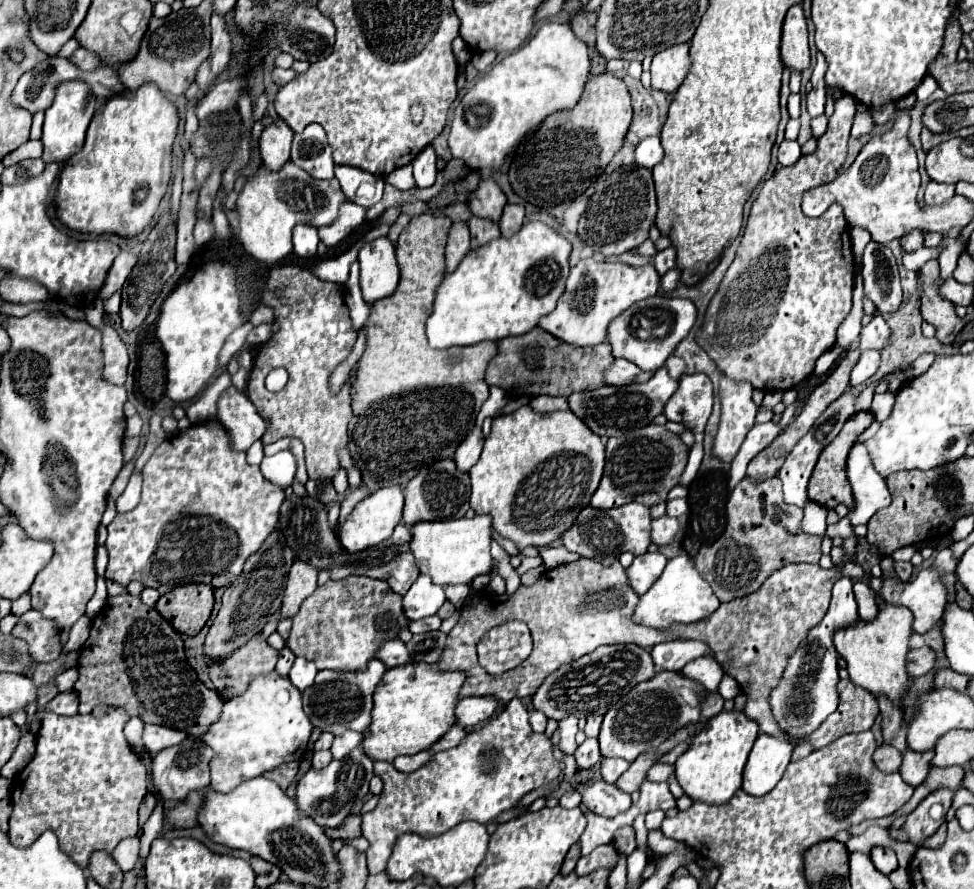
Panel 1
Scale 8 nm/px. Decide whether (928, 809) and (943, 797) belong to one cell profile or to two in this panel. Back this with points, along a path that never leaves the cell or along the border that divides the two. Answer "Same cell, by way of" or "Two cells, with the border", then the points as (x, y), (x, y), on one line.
Same cell, by way of (926, 806), (929, 802)

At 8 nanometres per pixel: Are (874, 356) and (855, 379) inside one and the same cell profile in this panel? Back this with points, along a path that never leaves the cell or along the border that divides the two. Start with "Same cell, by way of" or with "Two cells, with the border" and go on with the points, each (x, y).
Same cell, by way of (862, 367)

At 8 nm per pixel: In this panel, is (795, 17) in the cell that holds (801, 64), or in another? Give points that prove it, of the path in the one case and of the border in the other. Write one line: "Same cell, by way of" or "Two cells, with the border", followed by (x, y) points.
Same cell, by way of (795, 41)

